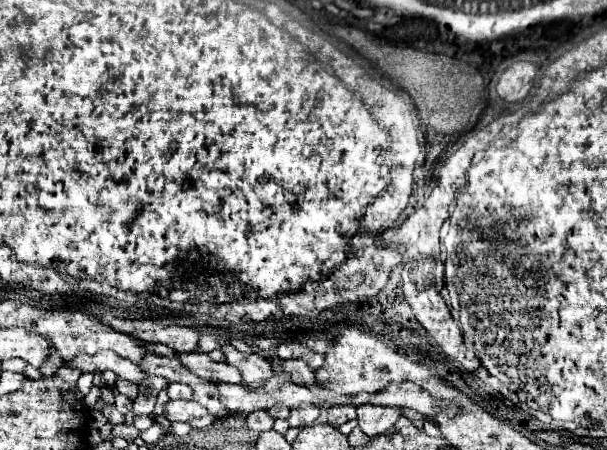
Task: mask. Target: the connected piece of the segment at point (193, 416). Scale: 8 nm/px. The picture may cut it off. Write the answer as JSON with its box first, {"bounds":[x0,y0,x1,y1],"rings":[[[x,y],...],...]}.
{"bounds":[162,401,216,429],"rings":[[[168,401],[164,405],[164,413],[162,413],[170,423],[174,421],[182,421],[192,425],[194,429],[204,429],[210,423],[214,423],[216,419],[198,403],[194,401]]]}

